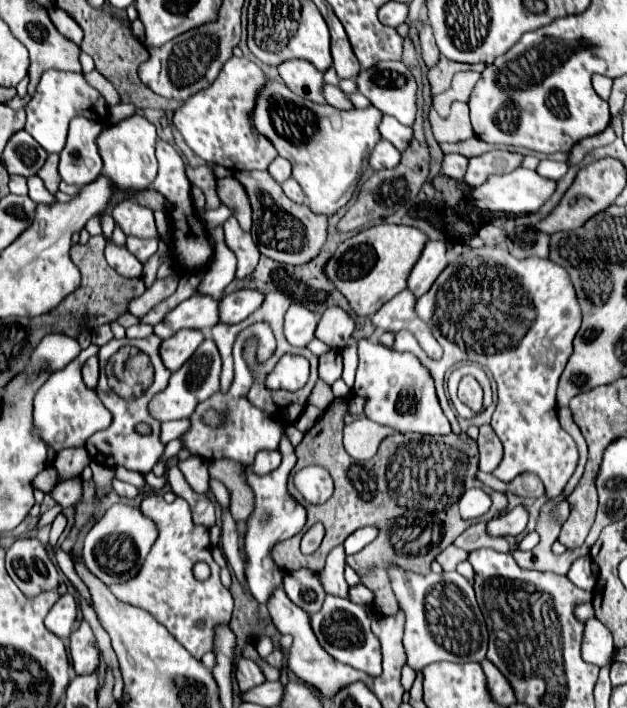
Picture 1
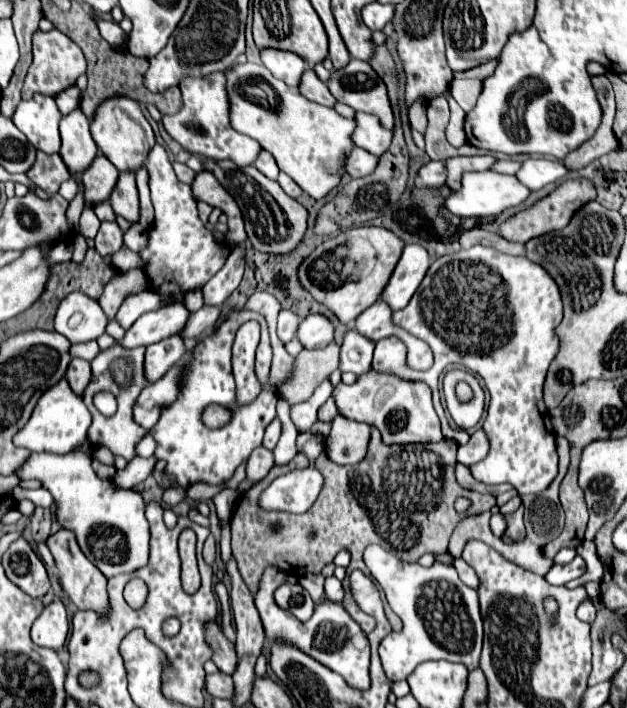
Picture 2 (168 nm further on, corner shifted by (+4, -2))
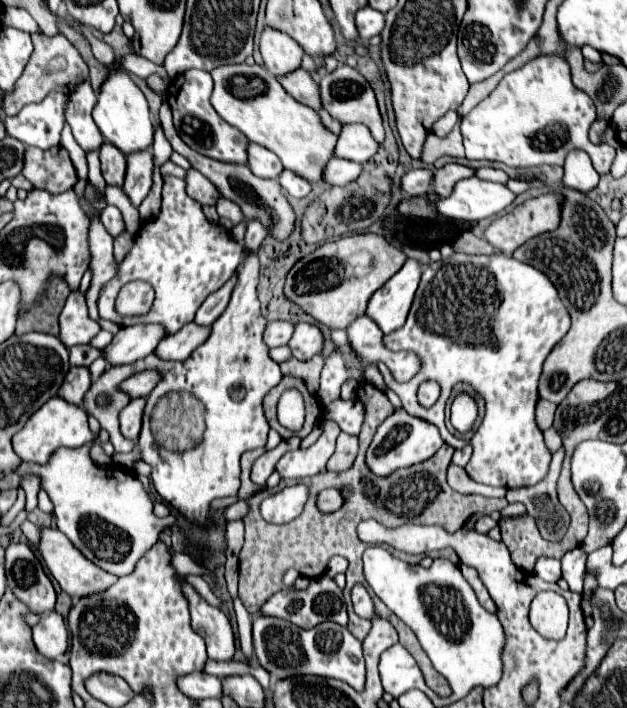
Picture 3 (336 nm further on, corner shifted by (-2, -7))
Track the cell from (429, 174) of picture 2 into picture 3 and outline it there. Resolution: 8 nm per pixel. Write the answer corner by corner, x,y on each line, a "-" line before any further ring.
420,168
420,170
410,170
402,178
402,188
408,192
408,196
424,196
432,190
434,184
434,170
430,168

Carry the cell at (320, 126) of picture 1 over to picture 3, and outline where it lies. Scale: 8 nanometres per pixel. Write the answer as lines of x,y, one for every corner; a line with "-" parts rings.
232,64
214,68
214,72
210,74
214,78
212,106
226,122
244,132
252,142
272,150
280,158
284,168
292,170
312,184
322,180
322,168
334,156
338,134
330,132
322,124
316,110
294,100
282,88
282,84
278,84
278,80
270,72
266,72
264,66

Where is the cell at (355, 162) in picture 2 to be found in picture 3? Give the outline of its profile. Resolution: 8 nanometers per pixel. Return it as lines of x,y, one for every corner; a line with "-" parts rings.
332,158
324,168
324,180
332,186
346,186
362,174
364,164
354,164
354,160

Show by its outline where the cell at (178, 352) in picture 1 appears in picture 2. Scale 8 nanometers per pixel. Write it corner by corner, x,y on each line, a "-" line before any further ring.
178,335
162,339
154,345
146,347
146,361
144,361
144,377
148,383
158,381
164,373
176,365
186,353
184,341

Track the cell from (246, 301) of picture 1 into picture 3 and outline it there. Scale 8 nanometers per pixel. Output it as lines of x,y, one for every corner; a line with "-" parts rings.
190,322
176,334
166,336
158,344
154,354
160,356
162,360
186,360
194,352
194,348
206,342
206,336
210,336
208,326
198,326
196,322

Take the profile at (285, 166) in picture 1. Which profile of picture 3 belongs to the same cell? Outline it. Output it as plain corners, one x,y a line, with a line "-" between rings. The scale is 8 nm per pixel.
254,142
248,148
248,166
260,178
278,178
282,172
282,162
278,156

